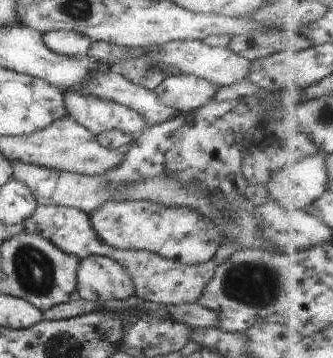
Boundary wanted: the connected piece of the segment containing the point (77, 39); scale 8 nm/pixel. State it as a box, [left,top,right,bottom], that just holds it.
[41,31,92,58]

